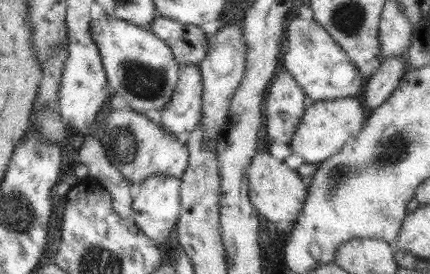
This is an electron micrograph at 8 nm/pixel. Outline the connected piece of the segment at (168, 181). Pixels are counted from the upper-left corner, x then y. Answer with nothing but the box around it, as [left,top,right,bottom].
[132,174,182,243]

